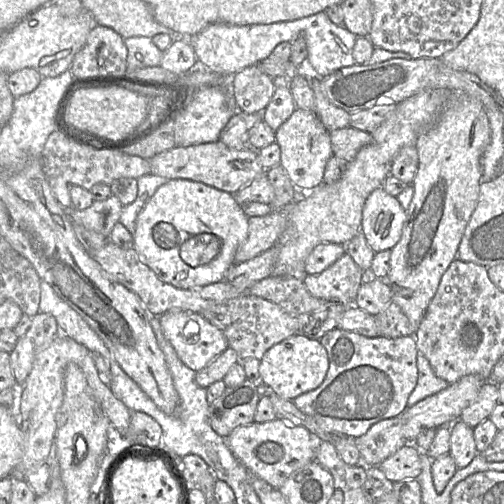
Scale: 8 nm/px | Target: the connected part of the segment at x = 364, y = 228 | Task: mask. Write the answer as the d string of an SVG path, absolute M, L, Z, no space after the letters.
M383 187L372 191L363 206L361 232L377 253L391 250L402 235L407 211Z

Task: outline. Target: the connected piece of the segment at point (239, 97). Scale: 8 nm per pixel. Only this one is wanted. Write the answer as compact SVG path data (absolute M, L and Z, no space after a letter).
M257 65L249 66L231 77L230 89L239 112L261 114L269 104L274 91L273 78Z

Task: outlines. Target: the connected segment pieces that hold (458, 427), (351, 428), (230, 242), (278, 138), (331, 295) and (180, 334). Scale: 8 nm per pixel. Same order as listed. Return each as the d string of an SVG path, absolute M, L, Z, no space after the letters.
M458 419L450 426L449 454L452 456L458 469L468 466L478 454L473 428L462 420Z
M337 327L323 335L320 342L326 349L329 358L329 369L325 380L318 388L300 395L292 401L325 433L331 436L358 438L374 424L396 417L408 408L407 401L418 378L416 358L419 352L414 335L399 338L383 336L369 338Z
M172 179L157 189L139 213L134 248L163 282L180 289L203 287L225 280L237 250L247 239L248 227L249 217L234 194L198 181Z
M296 108L293 114L275 131L275 142L281 149L280 164L299 191L309 192L323 183L326 164L334 153L329 131L314 111Z
M346 252L319 274L305 275L306 289L315 297L329 303L353 305L369 271L364 272Z
M168 311L160 317L164 335L175 349L179 359L191 370L198 372L228 348L224 333L201 313Z

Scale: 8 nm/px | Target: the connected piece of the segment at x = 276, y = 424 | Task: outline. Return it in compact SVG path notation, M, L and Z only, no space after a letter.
M281 419L237 427L226 438L234 456L255 475L279 489L295 471L316 460L318 441L305 427L291 425Z

